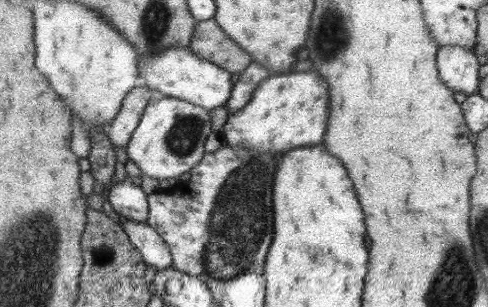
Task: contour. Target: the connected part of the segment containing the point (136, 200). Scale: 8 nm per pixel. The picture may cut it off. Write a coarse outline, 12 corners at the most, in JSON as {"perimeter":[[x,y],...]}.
{"perimeter":[[127,176],[105,195],[121,217],[146,223],[148,201]]}

